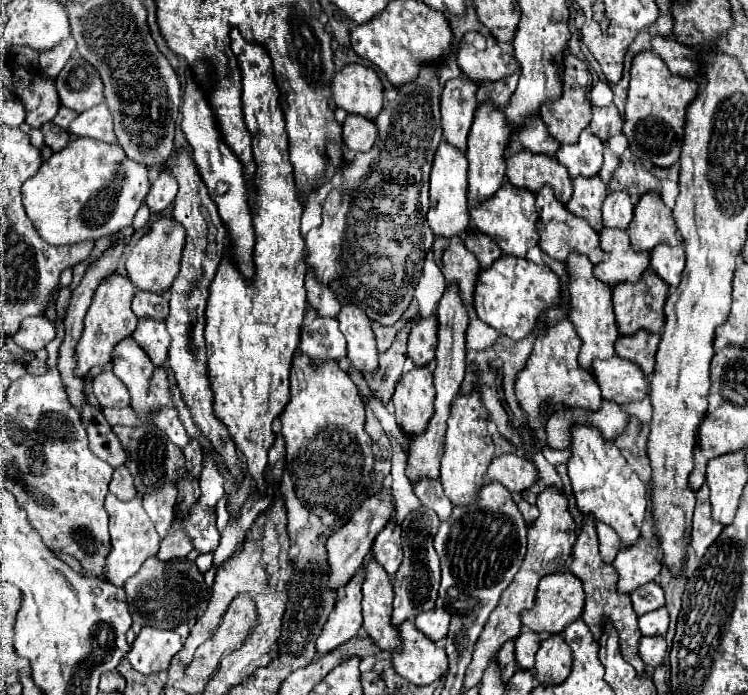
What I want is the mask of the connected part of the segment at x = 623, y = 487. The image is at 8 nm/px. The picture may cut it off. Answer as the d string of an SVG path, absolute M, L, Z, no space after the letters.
M587 425L571 427L571 459L567 461L567 475L571 479L571 489L575 503L581 513L591 513L597 521L607 523L621 537L625 547L633 545L643 527L645 507L647 507L647 487L637 477L635 471L627 467L613 441L605 441L601 431Z

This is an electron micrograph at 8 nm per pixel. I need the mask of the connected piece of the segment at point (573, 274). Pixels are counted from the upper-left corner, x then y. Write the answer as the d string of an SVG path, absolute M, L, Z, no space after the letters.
M575 253L569 255L569 259L565 261L565 269L567 269L567 275L571 277L569 285L567 285L567 291L569 291L569 297L567 297L569 319L573 321L575 331L583 341L581 351L579 351L579 363L583 367L591 369L591 361L595 357L599 357L599 359L615 357L613 345L615 345L615 339L619 337L619 331L615 327L611 287L593 277L593 265L591 265L589 259L585 259L585 255L575 255Z

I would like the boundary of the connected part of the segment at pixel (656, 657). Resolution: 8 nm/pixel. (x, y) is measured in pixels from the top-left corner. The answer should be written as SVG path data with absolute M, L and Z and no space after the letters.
M641 637L639 657L645 661L647 667L663 665L665 655L667 655L667 643L663 637Z

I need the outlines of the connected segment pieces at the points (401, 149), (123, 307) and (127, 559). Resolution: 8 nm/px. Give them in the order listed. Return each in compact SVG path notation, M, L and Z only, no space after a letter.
M425 65L421 67L417 79L413 83L407 83L407 87L401 87L397 93L395 101L389 101L381 115L377 115L377 119L373 119L373 123L377 125L377 143L367 151L367 153L357 153L351 155L345 163L345 167L341 169L341 181L329 191L325 203L323 203L323 223L317 229L311 229L305 235L305 243L307 243L307 259L305 263L309 267L315 269L315 275L321 283L325 283L325 275L329 275L329 287L331 291L337 295L339 301L353 301L357 303L367 315L369 319L373 319L375 323L383 325L383 327L393 327L401 315L405 313L405 309L409 307L413 293L415 293L415 285L421 279L421 271L423 271L423 261L425 255L429 253L431 245L433 245L433 231L427 223L427 209L429 209L429 171L431 171L431 163L433 163L433 155L437 151L437 145L441 143L441 115L439 115L439 95L441 95L441 87L439 87L439 69L435 65Z
M119 273L107 277L95 291L93 295L93 303L87 311L87 317L85 317L85 329L83 329L83 335L77 343L77 375L85 375L85 371L89 371L91 367L95 365L105 365L107 361L113 359L113 347L121 341L121 339L127 339L133 329L137 327L137 317L133 315L131 311L131 299L133 299L133 293L135 293L135 285L121 277Z
M109 493L105 497L105 509L109 513L109 531L111 531L111 545L113 545L107 557L107 581L111 581L113 585L123 585L125 579L133 577L139 571L139 567L147 557L157 555L159 535L141 505L141 497L135 497L131 501L121 501Z

